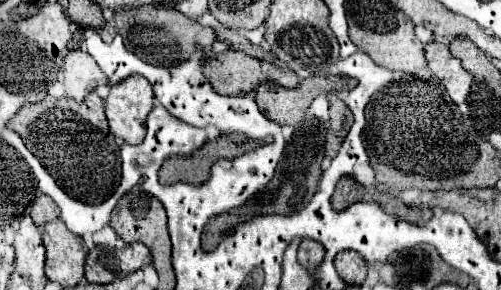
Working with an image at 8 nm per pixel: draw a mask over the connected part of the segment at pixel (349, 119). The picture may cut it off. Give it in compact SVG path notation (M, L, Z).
M335 92L327 94L329 98L329 116L331 116L331 126L329 126L329 134L327 134L327 156L335 156L335 152L339 150L343 138L349 134L349 128L353 124L353 112L349 110L349 106L337 98Z

